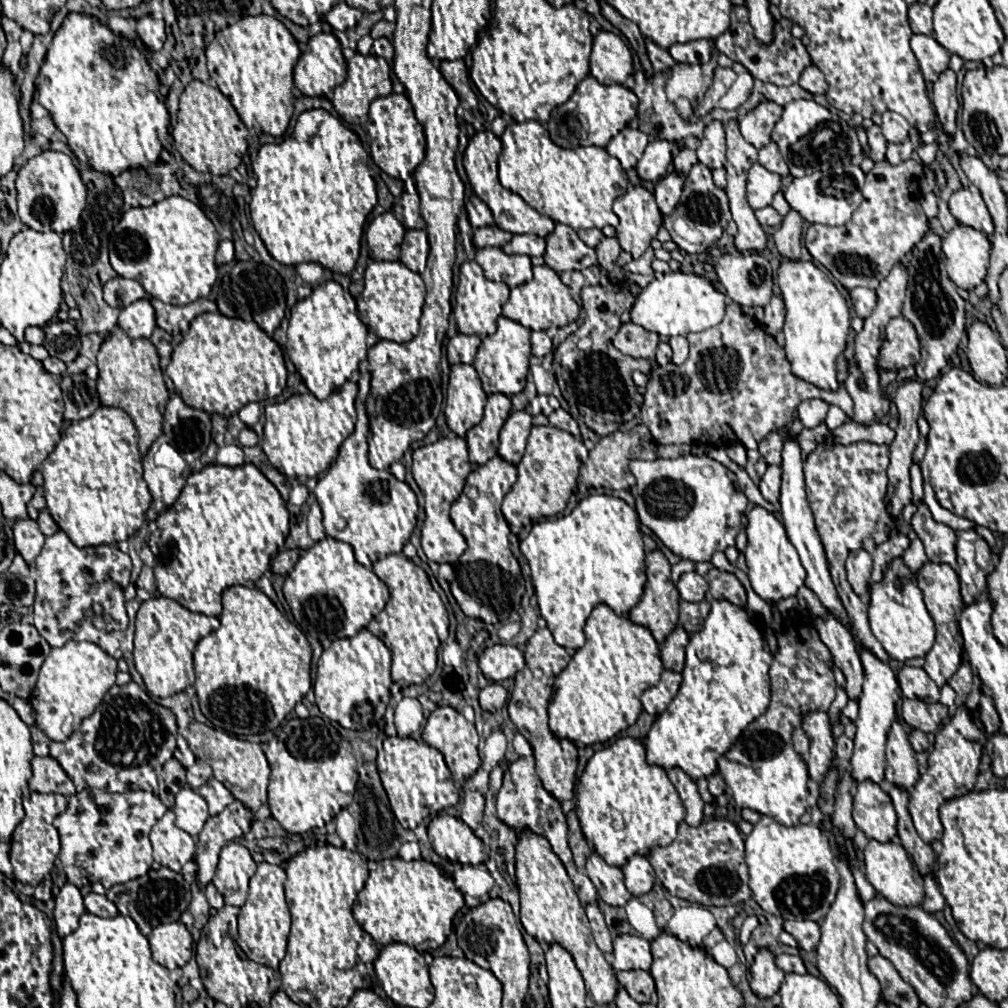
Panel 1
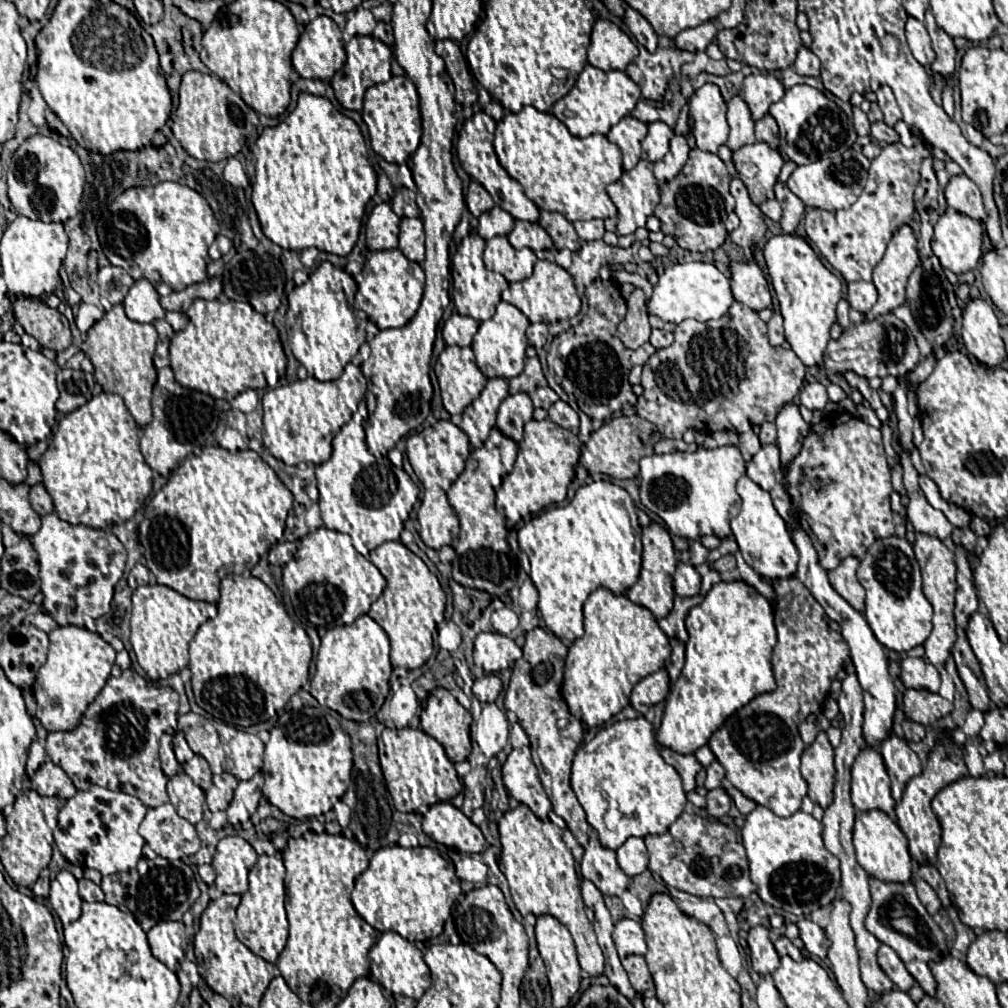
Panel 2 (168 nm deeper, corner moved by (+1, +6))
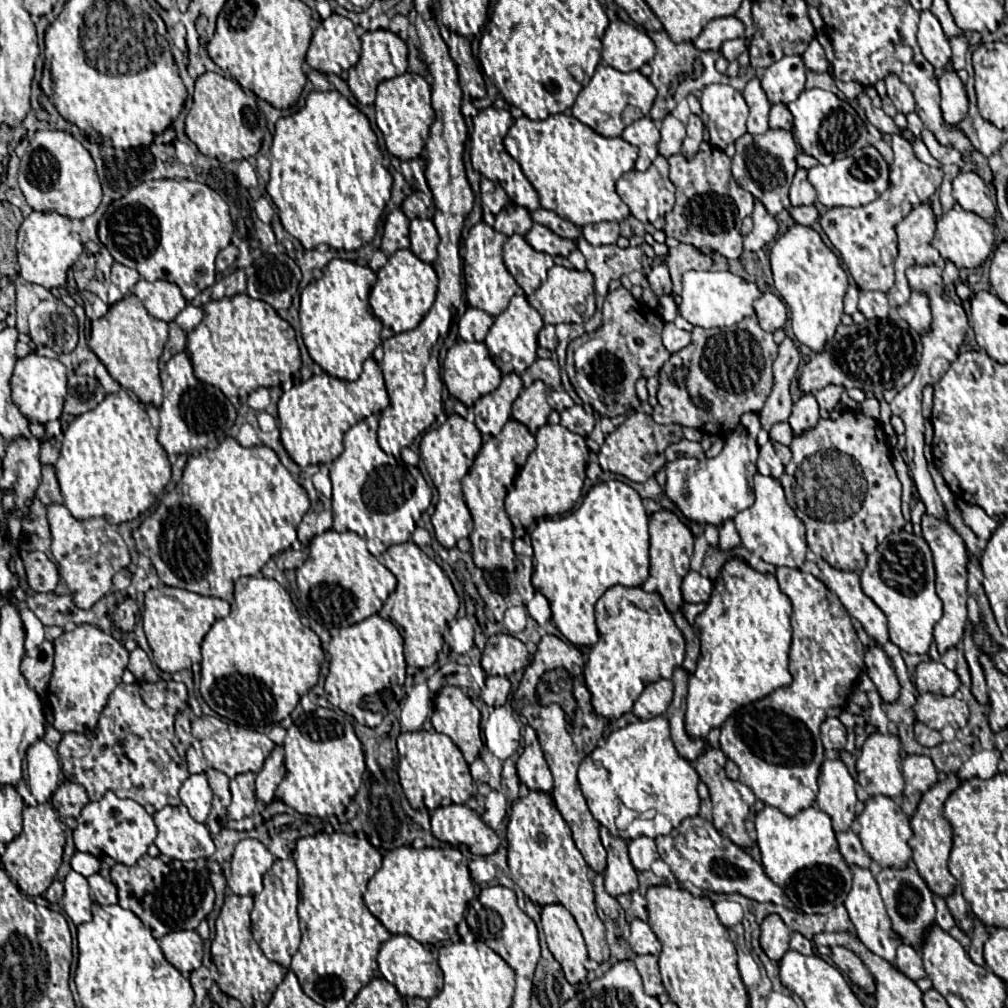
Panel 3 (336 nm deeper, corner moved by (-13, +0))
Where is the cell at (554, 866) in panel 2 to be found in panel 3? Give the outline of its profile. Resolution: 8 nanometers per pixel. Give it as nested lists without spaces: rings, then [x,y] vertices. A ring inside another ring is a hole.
[[[531,791],[525,799],[517,799],[513,803],[513,811],[507,825],[507,841],[507,861],[511,869],[511,879],[523,889],[523,893],[533,903],[539,903],[541,907],[553,903],[563,905],[575,917],[585,937],[589,959],[597,963],[607,961],[609,945],[605,941],[605,925],[595,911],[589,865],[585,863],[581,851],[575,847],[571,829],[553,805],[551,795]]]

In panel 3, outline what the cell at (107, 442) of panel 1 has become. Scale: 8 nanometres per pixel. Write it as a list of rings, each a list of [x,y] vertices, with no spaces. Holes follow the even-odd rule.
[[[125,389],[107,395],[103,403],[99,403],[99,407],[73,419],[73,423],[65,431],[59,459],[55,463],[55,473],[65,497],[65,507],[75,519],[85,521],[103,517],[111,525],[121,525],[125,521],[137,519],[155,503],[165,485],[171,481],[171,465],[167,453],[157,443],[157,429],[151,427],[145,409]]]

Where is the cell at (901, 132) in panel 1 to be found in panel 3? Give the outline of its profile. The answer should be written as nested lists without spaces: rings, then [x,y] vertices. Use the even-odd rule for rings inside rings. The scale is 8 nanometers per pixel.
[[[889,75],[885,79],[885,85],[887,85],[887,95],[893,101],[893,105],[897,107],[897,111],[903,115],[909,115],[915,109],[915,99],[913,99],[913,93],[909,91],[909,87],[905,83],[901,83],[899,77],[895,77],[895,75]]]

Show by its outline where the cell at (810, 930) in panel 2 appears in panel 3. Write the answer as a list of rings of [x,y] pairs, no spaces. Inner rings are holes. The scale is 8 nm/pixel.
[[[831,947],[831,961],[845,973],[851,977],[853,983],[859,983],[859,987],[865,991],[865,993],[873,993],[875,991],[875,985],[873,985],[873,977],[871,973],[867,971],[867,967],[863,965],[863,961],[847,947]]]

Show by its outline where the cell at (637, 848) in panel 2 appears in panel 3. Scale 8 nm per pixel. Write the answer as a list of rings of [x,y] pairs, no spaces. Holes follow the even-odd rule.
[[[639,837],[629,843],[629,857],[635,867],[635,871],[649,871],[651,863],[659,859],[655,841],[649,837]]]

